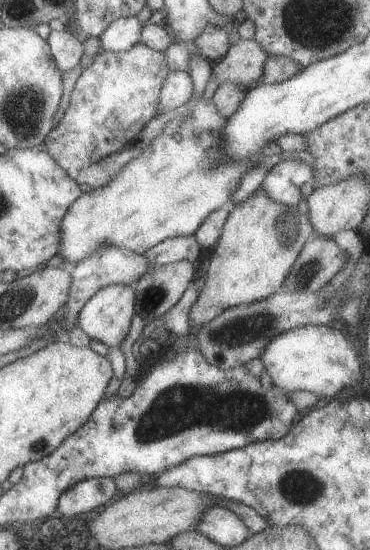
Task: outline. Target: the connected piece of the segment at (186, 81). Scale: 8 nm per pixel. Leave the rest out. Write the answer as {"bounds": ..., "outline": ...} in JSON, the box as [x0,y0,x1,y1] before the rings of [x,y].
{"bounds":[159,71,195,114],"outline":[[[173,71],[167,75],[165,87],[159,99],[159,114],[185,107],[193,97],[195,85],[191,75],[185,71]]]}

